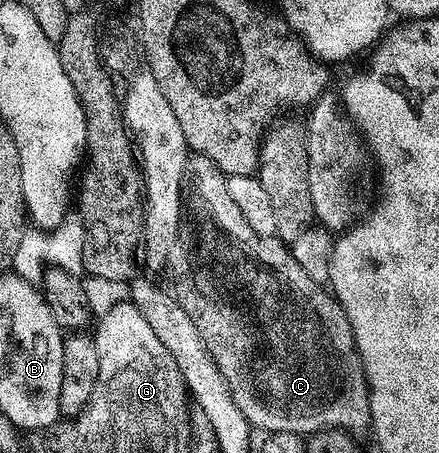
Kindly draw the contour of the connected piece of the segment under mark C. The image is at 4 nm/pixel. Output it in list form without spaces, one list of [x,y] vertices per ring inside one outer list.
[[[197,153],[189,156],[186,170],[186,208],[182,213],[182,228],[178,234],[179,244],[184,244],[184,274],[180,277],[180,293],[178,300],[182,311],[190,317],[190,323],[194,323],[194,328],[198,335],[202,337],[202,343],[214,361],[233,403],[238,411],[247,419],[249,426],[253,430],[264,429],[265,434],[270,433],[299,433],[301,435],[311,435],[320,432],[322,429],[342,429],[345,431],[357,431],[356,429],[367,430],[372,423],[370,415],[370,399],[368,398],[368,380],[362,367],[362,359],[356,350],[354,335],[342,307],[336,302],[335,296],[325,286],[314,283],[306,271],[302,271],[302,266],[298,264],[298,259],[294,259],[291,248],[279,239],[269,239],[259,237],[246,223],[242,211],[238,211],[238,203],[230,199],[228,190],[228,177],[216,166],[214,159],[206,159],[206,155]]]

